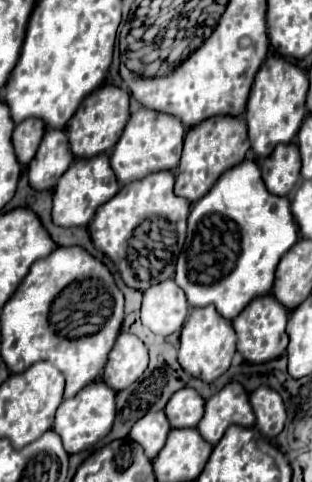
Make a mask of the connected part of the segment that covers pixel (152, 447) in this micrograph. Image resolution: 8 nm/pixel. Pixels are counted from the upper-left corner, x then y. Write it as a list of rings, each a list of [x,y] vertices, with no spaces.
[[[149,412],[141,420],[135,422],[129,436],[135,442],[139,442],[143,446],[145,454],[153,460],[165,446],[169,430],[171,430],[171,426],[169,426],[169,420],[165,418],[165,412]]]

